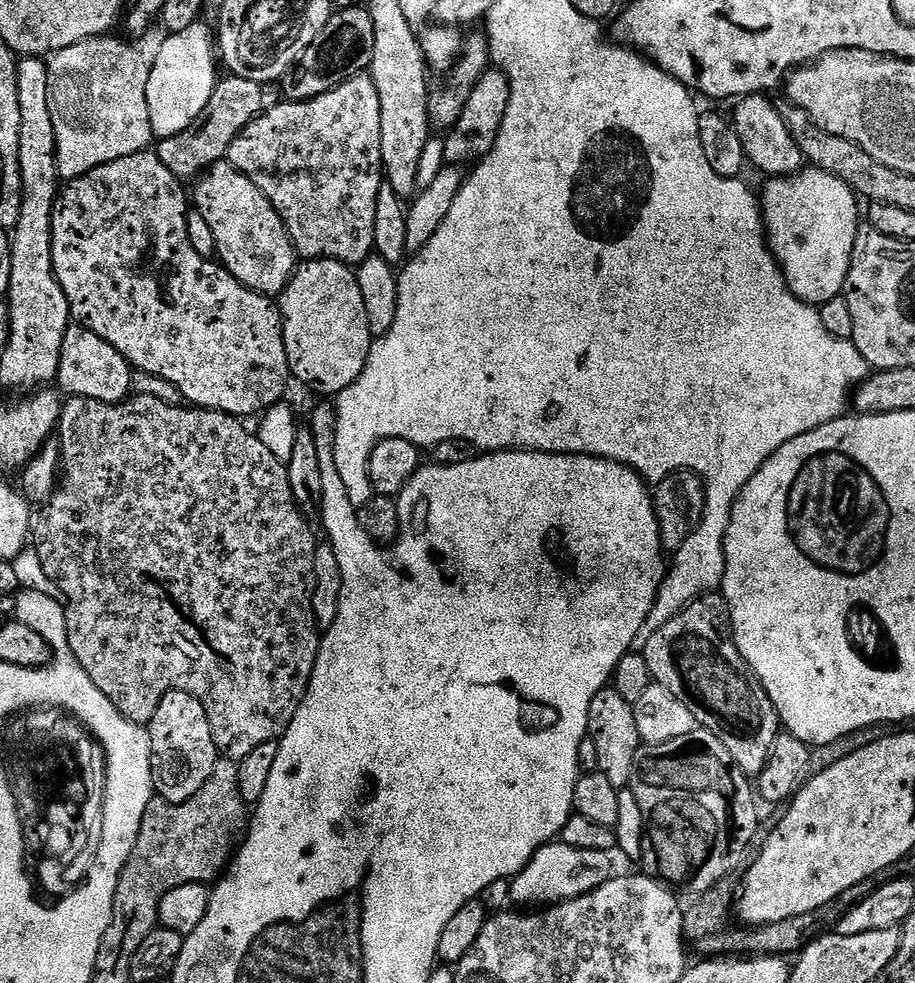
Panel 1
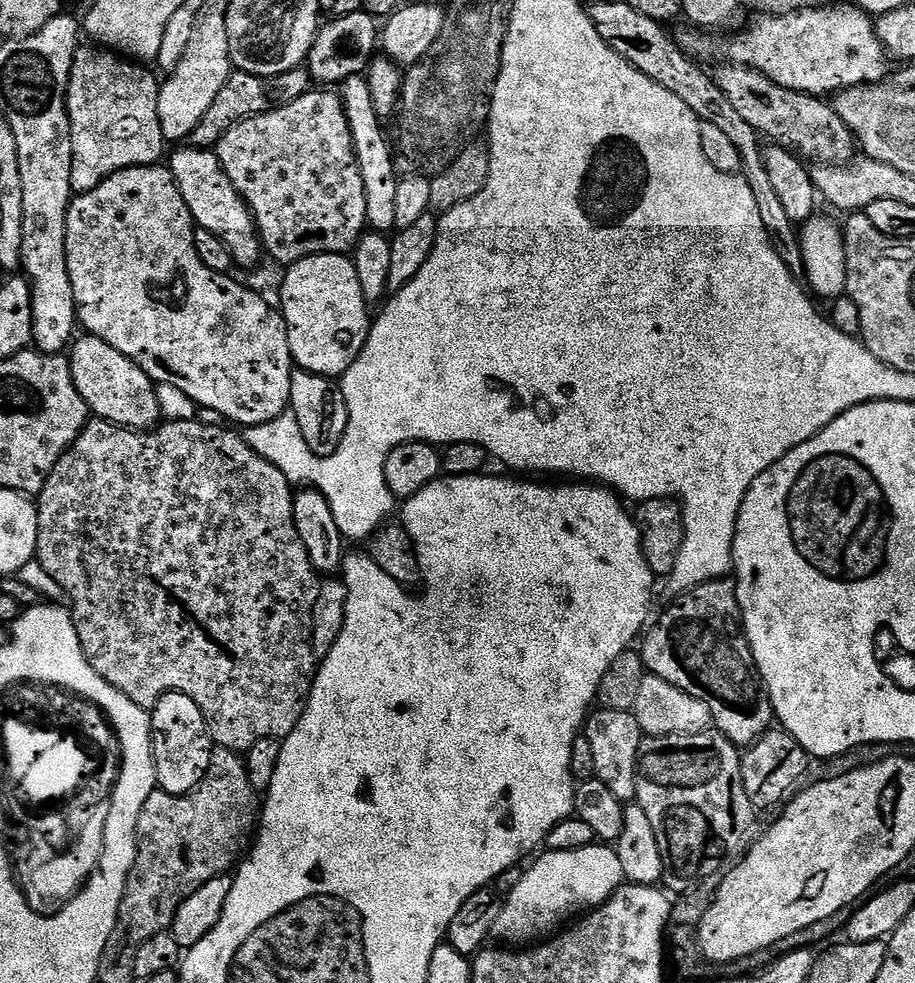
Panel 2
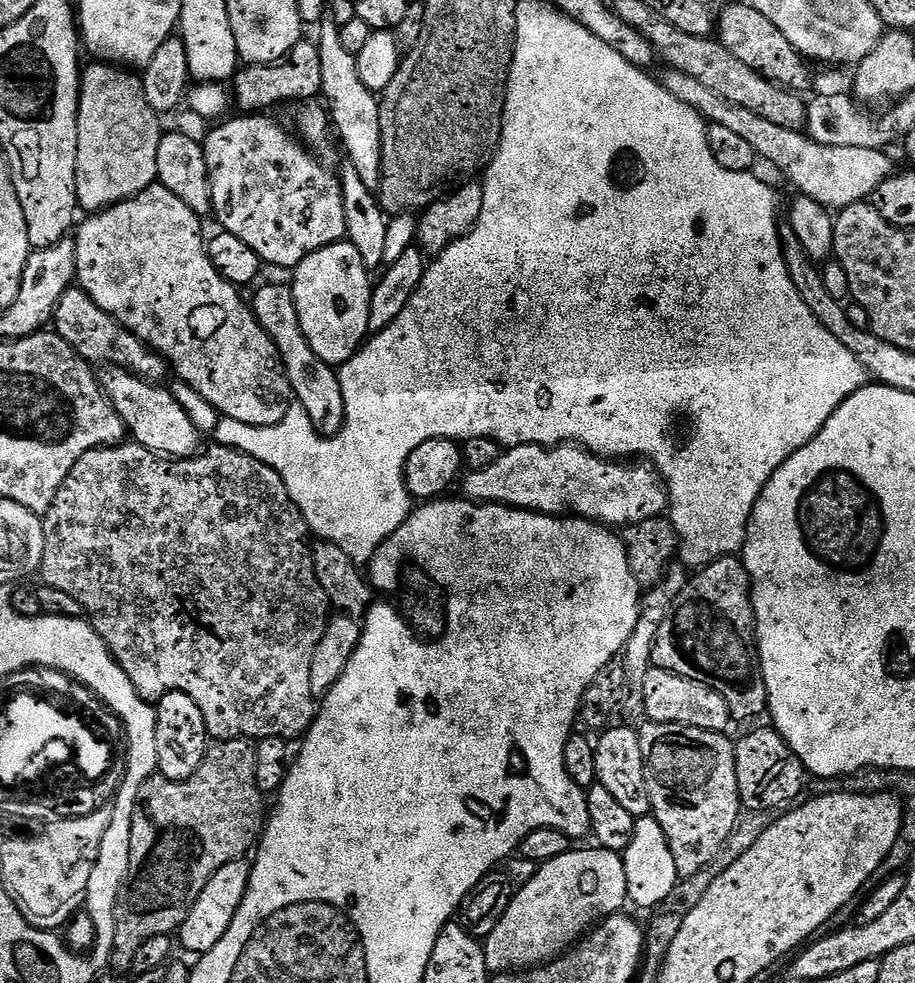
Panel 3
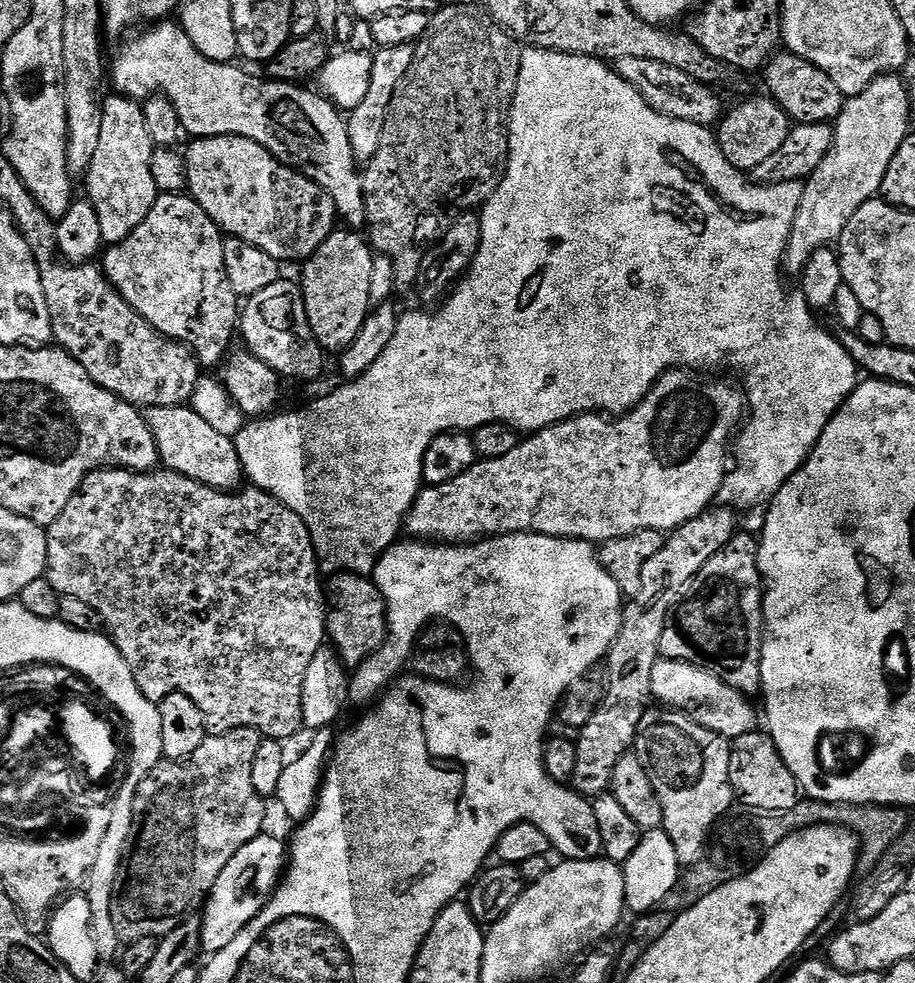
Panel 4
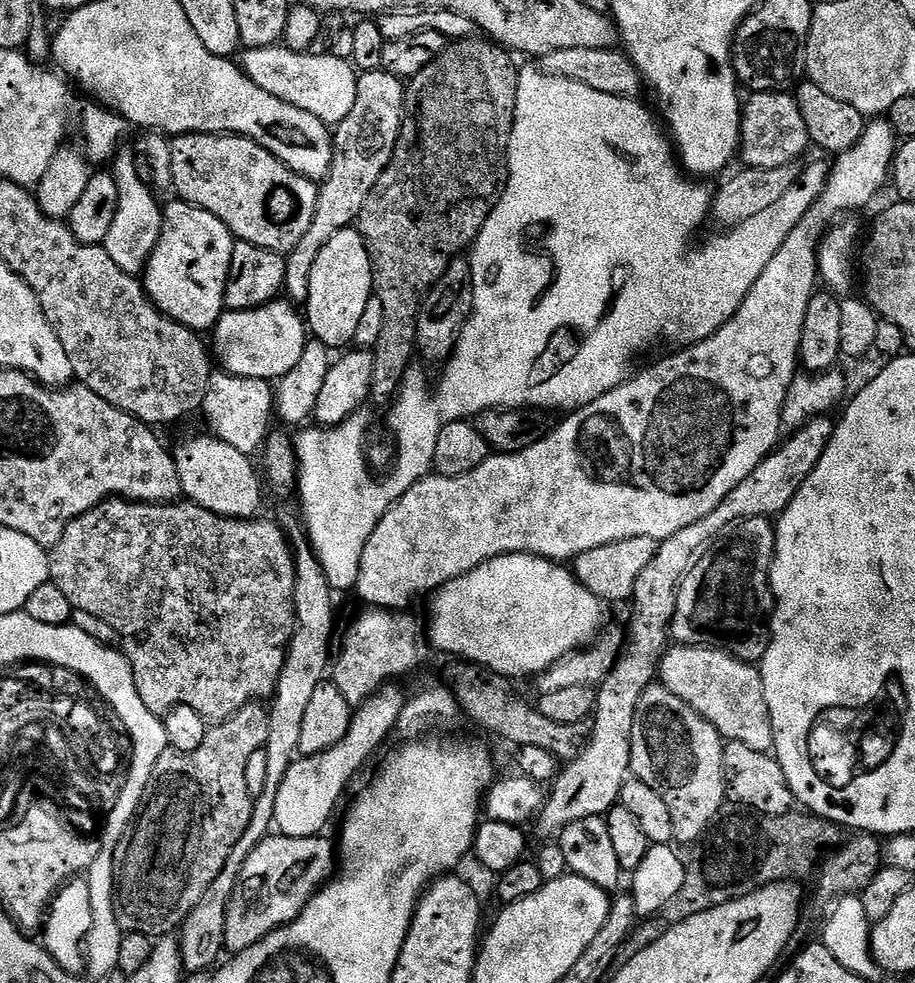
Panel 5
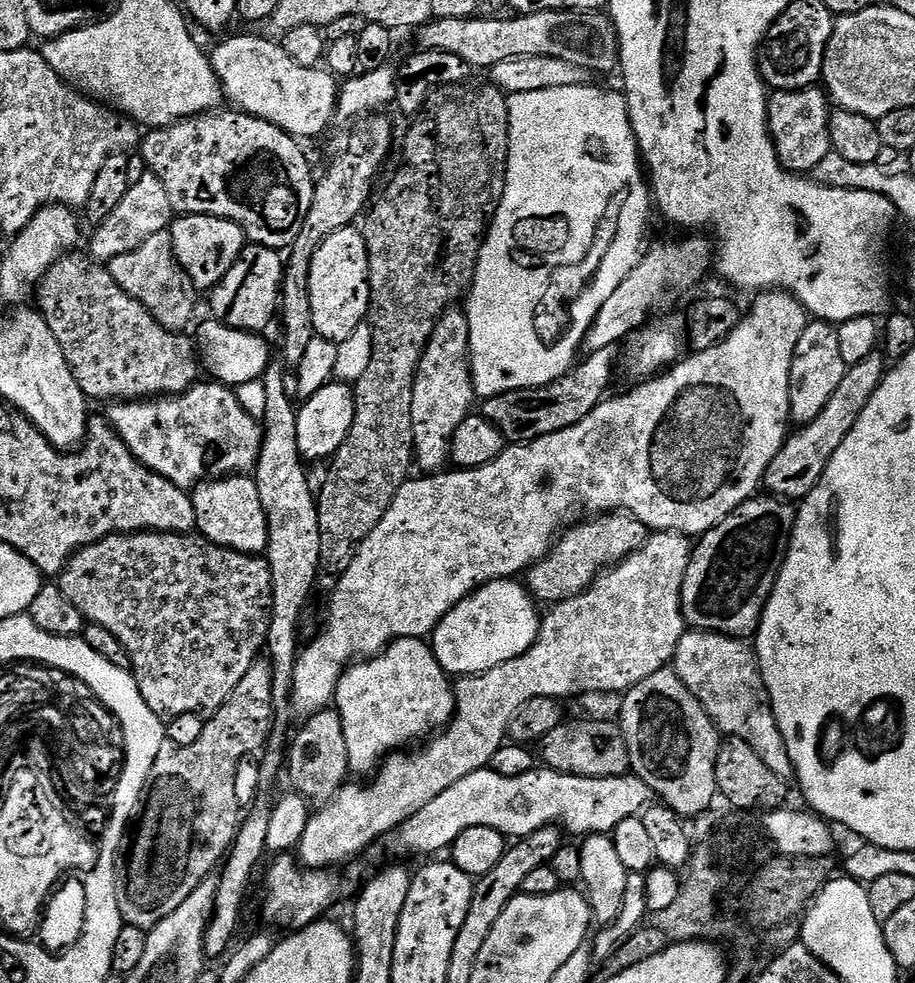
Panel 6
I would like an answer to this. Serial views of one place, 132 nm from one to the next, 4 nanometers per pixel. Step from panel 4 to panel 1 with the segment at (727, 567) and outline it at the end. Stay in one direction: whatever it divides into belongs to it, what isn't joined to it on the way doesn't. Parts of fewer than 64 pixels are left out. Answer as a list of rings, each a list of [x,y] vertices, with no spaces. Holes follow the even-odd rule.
[[[723,595],[699,596],[690,607],[670,618],[670,622],[666,622],[666,626],[662,626],[650,642],[646,642],[642,654],[646,658],[646,666],[650,666],[653,681],[666,686],[674,698],[682,698],[682,702],[690,706],[690,714],[694,714],[697,725],[703,731],[714,734],[714,738],[730,750],[730,758],[734,758],[737,766],[749,777],[756,778],[770,758],[770,750],[782,731],[782,725],[774,702],[770,702],[760,679],[742,658],[736,641],[730,638],[731,630],[732,620],[728,617],[728,604]]]

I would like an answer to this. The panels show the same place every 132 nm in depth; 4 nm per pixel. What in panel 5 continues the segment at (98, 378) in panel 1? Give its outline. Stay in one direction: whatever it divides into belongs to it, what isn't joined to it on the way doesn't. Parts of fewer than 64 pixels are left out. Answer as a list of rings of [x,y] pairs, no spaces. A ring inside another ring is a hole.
[[[210,434],[206,436],[196,436],[184,441],[174,448],[176,458],[176,469],[178,478],[182,482],[182,494],[196,505],[203,509],[210,510],[219,516],[234,517],[236,519],[253,519],[262,504],[262,490],[264,491],[262,480],[256,465],[252,464],[253,459],[226,442]]]

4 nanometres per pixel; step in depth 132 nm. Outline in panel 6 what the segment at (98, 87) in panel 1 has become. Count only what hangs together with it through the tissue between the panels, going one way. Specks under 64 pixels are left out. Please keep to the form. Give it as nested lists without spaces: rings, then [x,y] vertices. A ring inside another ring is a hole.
[[[165,230],[158,234],[150,234],[144,242],[134,250],[122,254],[118,258],[107,261],[108,273],[114,282],[150,310],[150,314],[164,328],[177,334],[183,333],[184,328],[192,320],[196,312],[196,300],[189,281],[178,271],[176,256],[172,253],[172,233]]]

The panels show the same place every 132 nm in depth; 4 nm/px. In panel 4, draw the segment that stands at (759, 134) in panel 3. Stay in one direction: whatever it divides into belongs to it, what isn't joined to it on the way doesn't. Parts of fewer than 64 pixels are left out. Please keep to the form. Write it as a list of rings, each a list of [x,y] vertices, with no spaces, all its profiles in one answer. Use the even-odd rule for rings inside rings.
[[[622,58],[615,61],[616,73],[658,114],[678,118],[682,122],[694,122],[704,128],[712,128],[719,125],[722,117],[725,115],[726,107],[720,101],[720,96],[715,87],[710,84],[698,82],[698,78],[690,78],[682,70],[674,70],[674,66],[666,66],[666,62],[654,62],[650,58]]]

